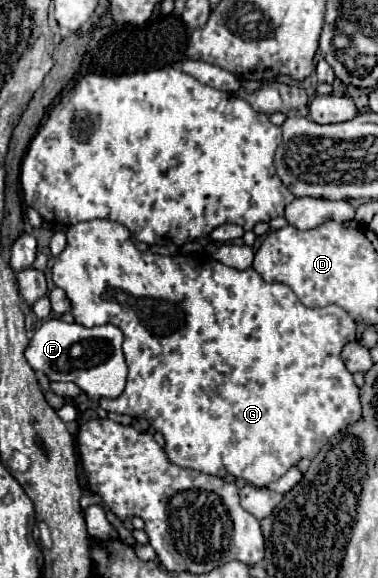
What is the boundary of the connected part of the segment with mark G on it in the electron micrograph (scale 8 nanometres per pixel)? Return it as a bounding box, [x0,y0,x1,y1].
[53,220,361,486]

